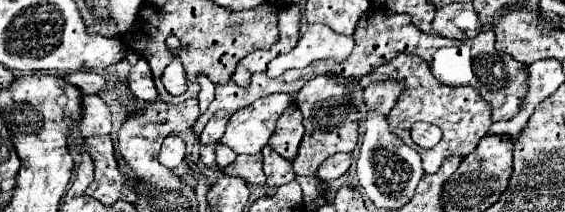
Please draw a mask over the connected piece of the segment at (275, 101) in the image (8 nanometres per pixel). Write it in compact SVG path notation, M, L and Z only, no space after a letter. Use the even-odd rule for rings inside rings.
M272 93L264 99L254 101L252 105L236 111L228 123L226 133L220 143L228 145L234 153L260 153L274 133L278 117L294 103L294 95L290 93Z

